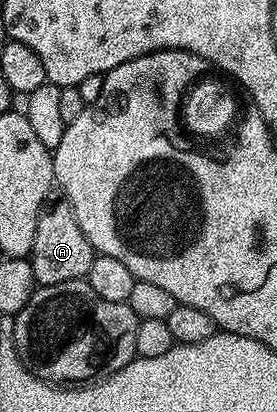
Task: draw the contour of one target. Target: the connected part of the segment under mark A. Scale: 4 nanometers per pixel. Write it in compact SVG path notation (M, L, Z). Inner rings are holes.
M65 197L59 203L47 202L36 221L36 237L32 237L32 249L29 261L32 265L34 281L38 287L60 285L64 281L85 279L88 269L92 269L92 261L96 252L94 246L84 237L84 229L76 221L76 213L72 213L72 205Z

